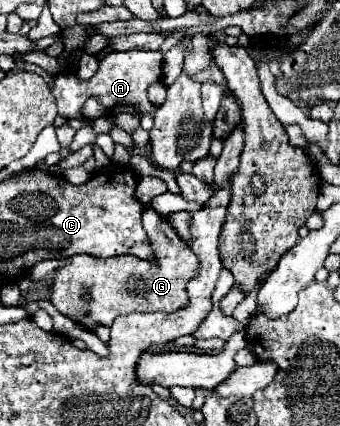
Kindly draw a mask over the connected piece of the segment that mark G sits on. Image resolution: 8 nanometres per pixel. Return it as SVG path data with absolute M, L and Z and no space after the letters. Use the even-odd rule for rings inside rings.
M146 206L144 214L142 214L142 222L144 228L148 232L152 250L156 254L158 264L150 264L146 260L140 260L136 256L112 256L112 258L92 258L92 256L72 256L72 258L61 258L60 260L48 259L35 264L30 272L29 277L36 282L43 280L50 272L56 270L52 286L50 286L50 302L54 304L54 308L68 316L70 320L74 320L78 326L96 332L96 328L102 326L112 326L116 316L128 316L132 312L176 312L180 308L188 306L188 292L186 292L186 284L198 274L200 270L200 260L196 258L196 254L190 250L190 246L174 232L174 228L156 214L156 210L152 206ZM84 290L90 294L90 300L84 300Z

